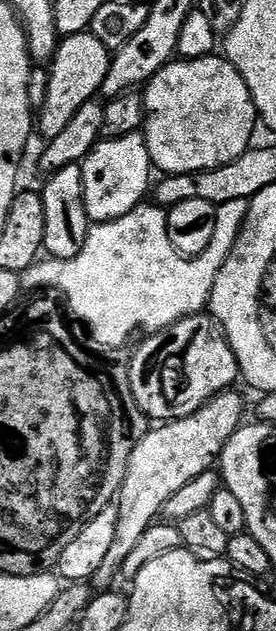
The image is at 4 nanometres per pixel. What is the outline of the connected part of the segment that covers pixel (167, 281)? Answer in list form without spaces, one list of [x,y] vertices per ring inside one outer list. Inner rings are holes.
[[[244,198],[216,207],[214,237],[204,252],[193,256],[182,255],[173,247],[167,211],[141,203],[118,220],[89,225],[84,247],[73,258],[48,256],[37,260],[20,275],[21,287],[25,291],[39,286],[61,290],[73,316],[88,325],[96,342],[109,338],[120,346],[135,330],[156,333],[207,307],[214,280],[229,258],[248,214],[248,203]]]

